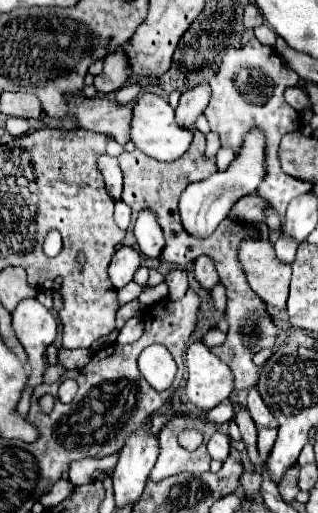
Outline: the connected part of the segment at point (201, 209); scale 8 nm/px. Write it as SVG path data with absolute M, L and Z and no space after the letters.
M251 131L245 137L241 155L235 157L235 161L227 167L227 171L213 173L209 179L187 185L187 189L181 193L181 199L179 199L179 215L181 215L181 223L187 229L187 233L191 233L193 237L200 239L208 237L217 229L217 225L227 217L227 213L231 211L233 203L239 197L255 193L257 185L261 183L261 179L265 175L263 147L265 147L263 133Z

